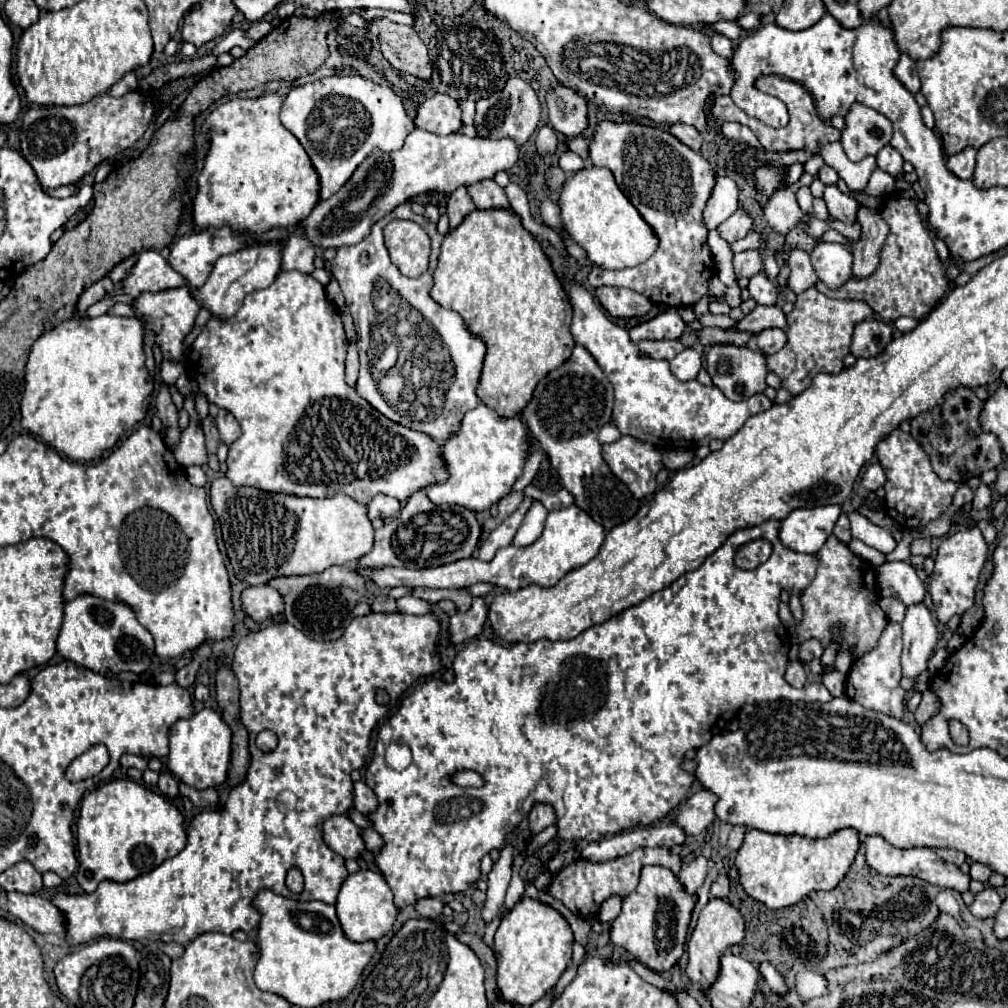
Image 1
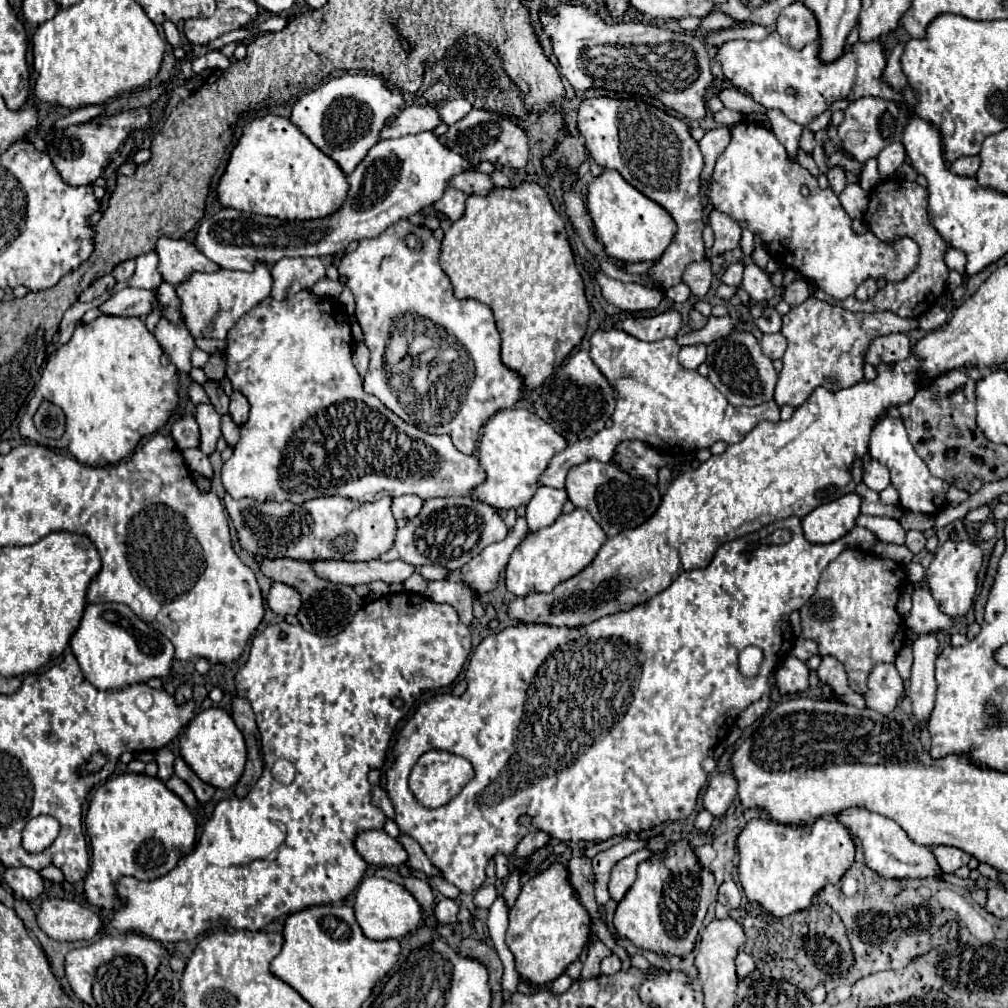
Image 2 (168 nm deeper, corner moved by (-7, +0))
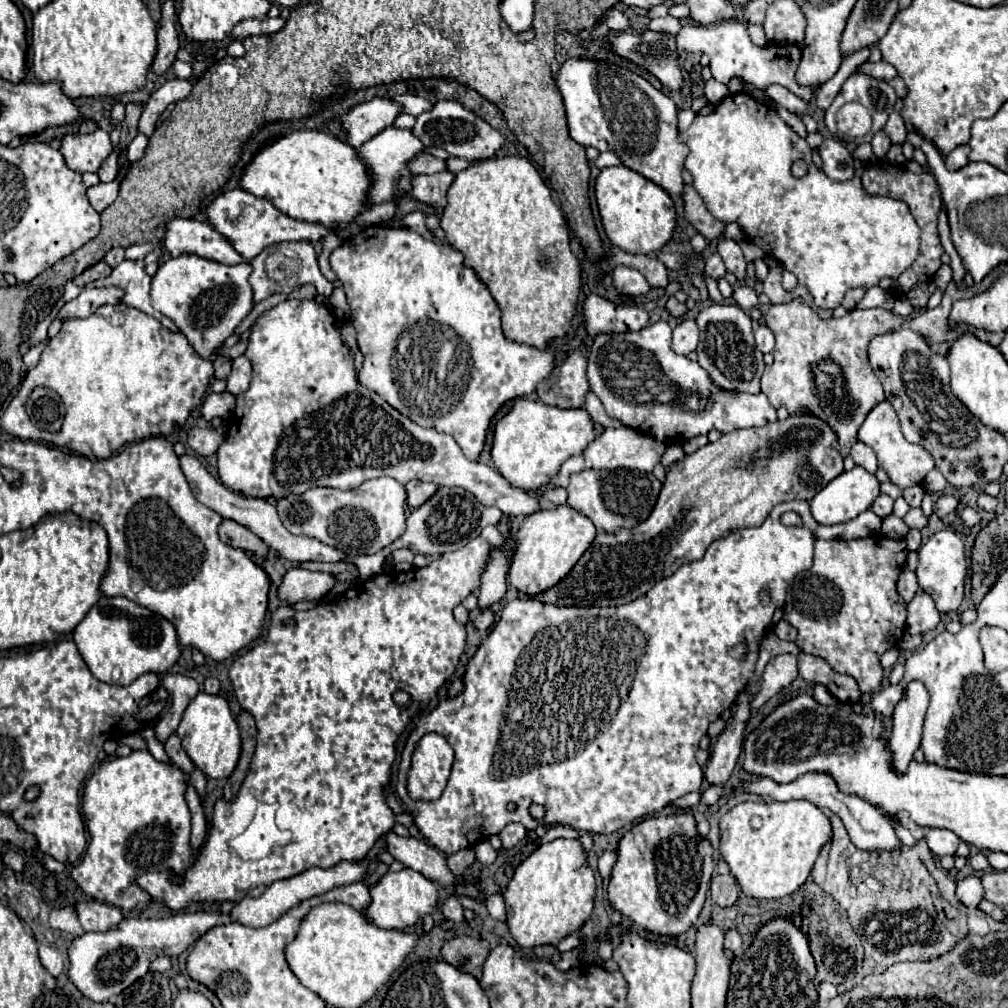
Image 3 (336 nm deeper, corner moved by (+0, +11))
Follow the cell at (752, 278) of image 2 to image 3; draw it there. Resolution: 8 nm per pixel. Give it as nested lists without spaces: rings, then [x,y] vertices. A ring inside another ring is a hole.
[[[721,238],[717,242],[717,252],[721,254],[723,262],[725,262],[725,268],[729,272],[733,272],[739,280],[745,278],[745,268],[747,268],[747,262],[743,258],[743,252],[741,252],[741,246],[735,242],[735,240],[727,240],[727,238]]]

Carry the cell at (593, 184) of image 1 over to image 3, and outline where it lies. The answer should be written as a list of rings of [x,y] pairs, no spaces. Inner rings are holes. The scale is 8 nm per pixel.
[[[627,166],[603,168],[595,182],[595,198],[605,226],[605,234],[613,246],[629,254],[659,252],[673,236],[677,226],[675,202],[661,186],[647,180]]]

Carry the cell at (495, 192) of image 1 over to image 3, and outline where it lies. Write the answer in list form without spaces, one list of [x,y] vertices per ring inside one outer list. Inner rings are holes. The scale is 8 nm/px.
[[[419,154],[415,160],[411,160],[407,164],[407,168],[409,168],[411,174],[435,174],[435,172],[447,170],[445,162],[433,158],[431,154]]]

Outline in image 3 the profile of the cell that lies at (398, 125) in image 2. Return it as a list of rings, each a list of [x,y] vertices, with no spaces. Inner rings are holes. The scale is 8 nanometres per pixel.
[[[373,98],[369,102],[357,104],[347,114],[341,116],[341,126],[345,130],[345,142],[353,148],[359,148],[375,134],[393,124],[399,116],[399,104],[387,98]]]

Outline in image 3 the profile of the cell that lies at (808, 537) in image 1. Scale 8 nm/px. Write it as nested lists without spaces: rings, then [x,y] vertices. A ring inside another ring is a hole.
[[[855,466],[853,470],[841,472],[837,478],[833,478],[815,498],[811,500],[811,512],[819,524],[839,524],[839,522],[849,522],[861,512],[869,510],[871,504],[877,500],[881,494],[881,482],[877,480],[875,474],[867,472],[861,466]]]

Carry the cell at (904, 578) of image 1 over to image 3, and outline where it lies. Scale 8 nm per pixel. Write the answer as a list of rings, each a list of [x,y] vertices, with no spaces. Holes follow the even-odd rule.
[[[917,592],[915,600],[909,604],[909,616],[907,616],[907,630],[909,634],[923,634],[927,630],[933,630],[941,620],[941,614],[935,608],[935,602],[925,592]]]

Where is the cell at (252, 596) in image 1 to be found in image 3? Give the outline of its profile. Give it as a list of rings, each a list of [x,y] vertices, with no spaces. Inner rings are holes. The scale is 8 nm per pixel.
[[[291,568],[279,586],[279,598],[289,604],[301,600],[321,600],[325,594],[331,592],[335,584],[337,584],[335,574]]]

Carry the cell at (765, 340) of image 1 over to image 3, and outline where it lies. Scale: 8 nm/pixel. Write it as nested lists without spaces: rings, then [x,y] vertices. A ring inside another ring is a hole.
[[[759,326],[755,330],[755,342],[757,342],[757,348],[767,354],[767,352],[773,352],[773,346],[775,346],[775,336],[773,332],[767,328],[767,326]]]

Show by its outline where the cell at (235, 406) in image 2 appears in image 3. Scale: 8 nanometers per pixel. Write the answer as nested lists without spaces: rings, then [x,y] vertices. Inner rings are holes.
[[[239,356],[233,360],[233,372],[227,380],[227,390],[235,396],[243,394],[247,388],[249,388],[249,382],[251,382],[251,374],[253,374],[253,368],[251,368],[251,362],[247,356]]]

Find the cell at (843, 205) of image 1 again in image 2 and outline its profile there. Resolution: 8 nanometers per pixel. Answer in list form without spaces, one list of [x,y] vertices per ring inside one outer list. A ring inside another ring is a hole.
[[[832,167],[828,171],[828,181],[830,181],[830,189],[836,195],[840,195],[844,191],[844,187],[846,187],[846,177],[844,177],[844,171],[840,167]]]

